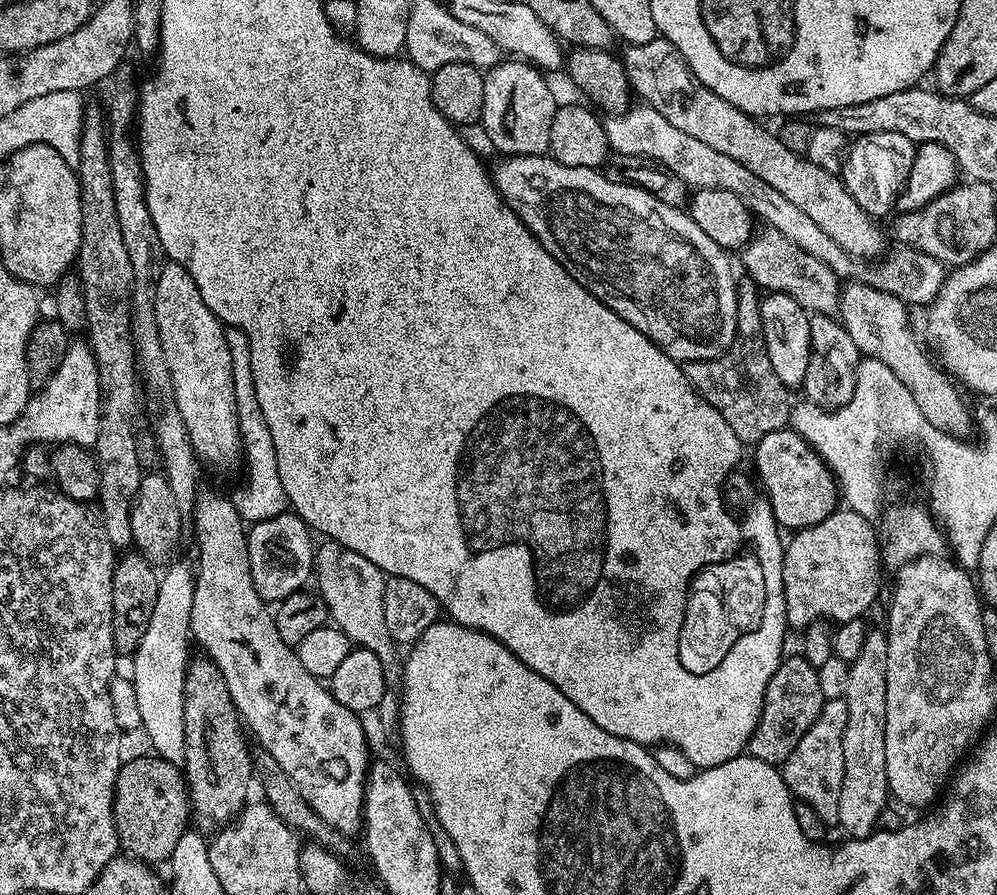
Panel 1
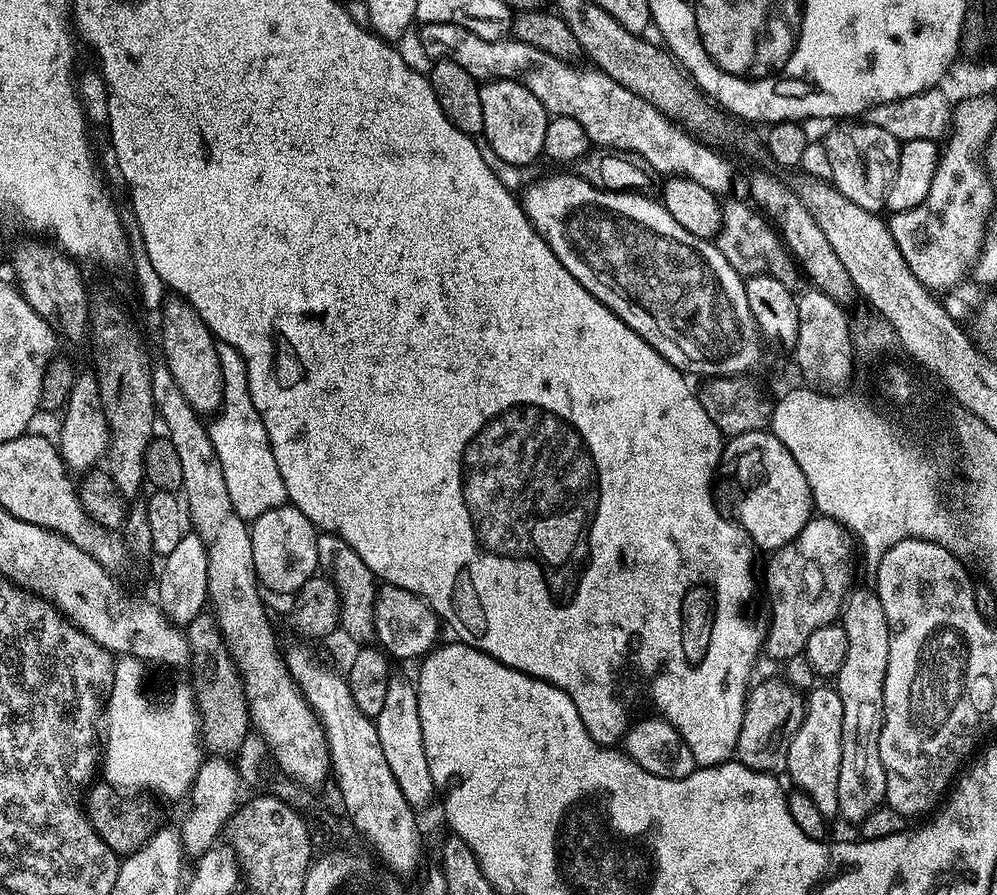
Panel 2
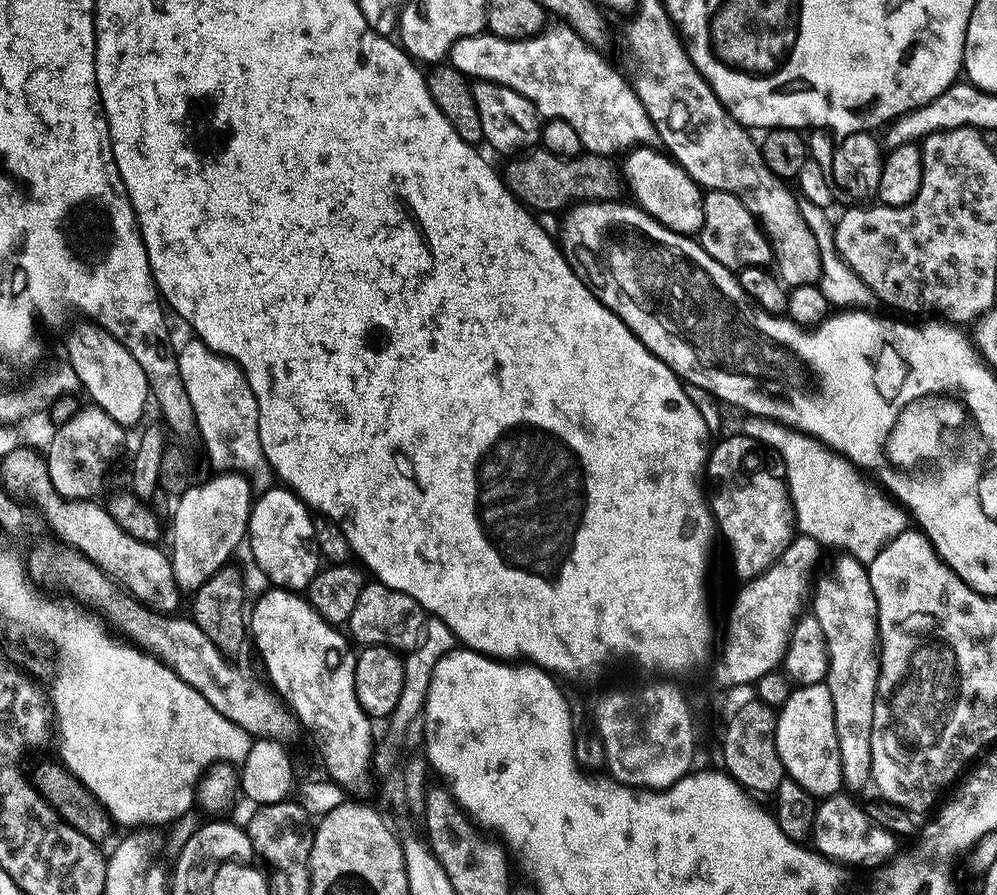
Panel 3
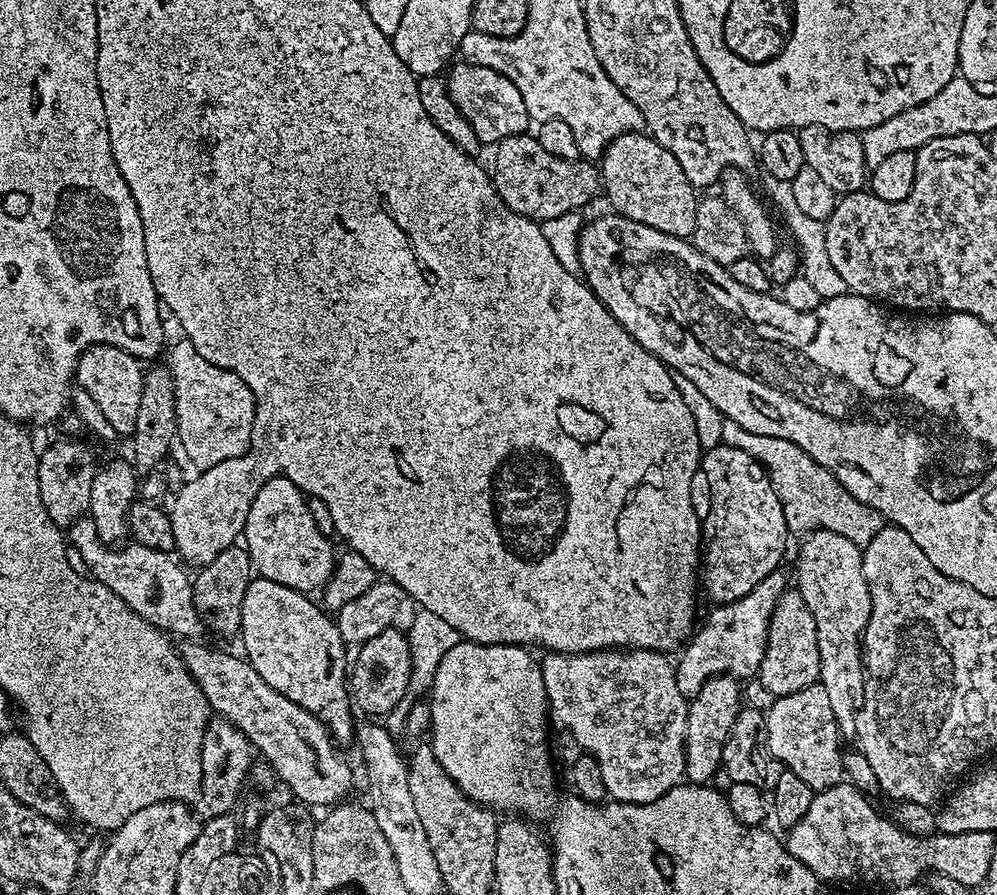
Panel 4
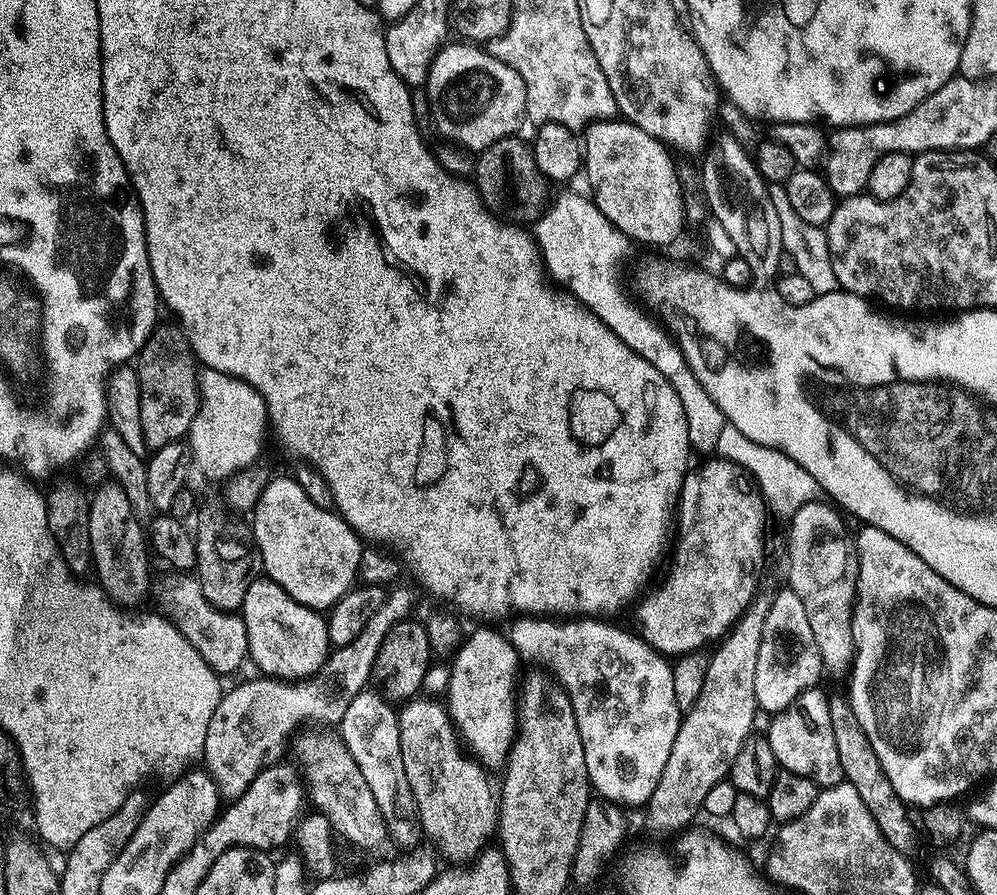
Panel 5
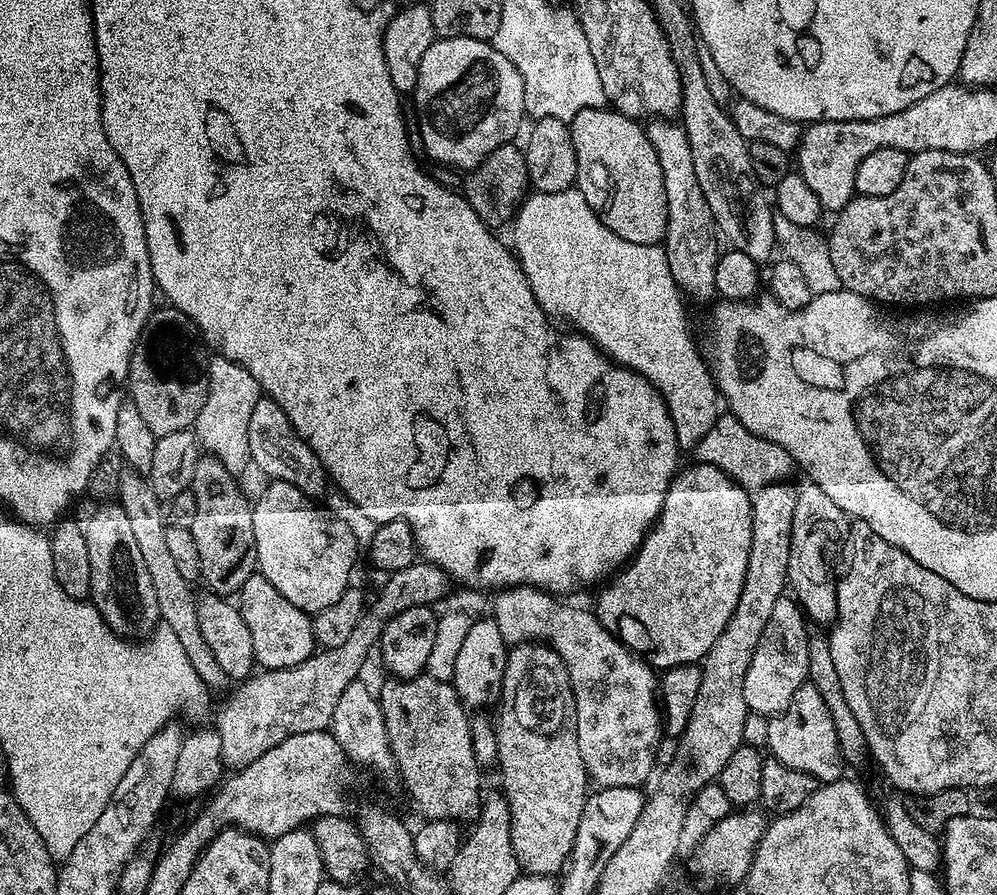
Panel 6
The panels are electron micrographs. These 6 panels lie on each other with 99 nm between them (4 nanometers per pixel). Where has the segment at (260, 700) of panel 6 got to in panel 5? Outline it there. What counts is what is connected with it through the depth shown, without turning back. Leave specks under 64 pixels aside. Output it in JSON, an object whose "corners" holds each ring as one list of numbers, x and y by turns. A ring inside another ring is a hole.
{"corners":[[393,587,385,595,382,606,374,612,370,622,366,622,362,634,358,634,354,642,336,648,315,676,297,682,275,678,248,680,221,695,214,718,210,718,210,727,206,729,202,757,203,767,214,782,221,801,242,798,242,794,246,794,246,786,250,786,262,770,285,759,284,743,296,724,312,719,329,720,332,726,339,725,342,714,346,714,346,706,350,706,350,702,369,687,372,667,378,658,378,650,382,650,386,634,399,620,409,619,412,592,400,587]]}

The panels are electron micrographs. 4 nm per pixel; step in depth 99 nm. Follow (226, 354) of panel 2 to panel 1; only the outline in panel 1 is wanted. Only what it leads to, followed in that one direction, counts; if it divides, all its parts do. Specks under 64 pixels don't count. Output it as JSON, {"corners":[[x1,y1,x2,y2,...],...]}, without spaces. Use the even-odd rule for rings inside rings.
{"corners":[[225,327,224,333,232,355,234,394,242,437,242,464,248,467,248,485,244,492,234,496,234,503,245,521,254,525,263,520,278,518,283,512,289,511,290,505,286,490,282,490,282,478,278,478,278,454,274,450,274,438,270,438,270,426,266,426,266,418,262,418,262,409,258,407,258,394,254,394,254,374,250,370,250,342,240,328]]}

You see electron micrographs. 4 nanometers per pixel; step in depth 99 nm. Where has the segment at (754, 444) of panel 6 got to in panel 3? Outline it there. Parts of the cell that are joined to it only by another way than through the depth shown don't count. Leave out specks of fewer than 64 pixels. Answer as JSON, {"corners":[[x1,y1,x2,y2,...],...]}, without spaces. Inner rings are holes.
{"corners":[[748,418,745,421,744,428,742,428,743,435,749,436,754,442,760,443,761,440,762,443,769,444,784,459,785,473,783,472,783,475,786,477,788,493,792,497,796,527,803,535,814,538,822,546,833,544,834,547,840,548,836,550,853,556,858,562,867,566,874,558,878,558,878,554,894,537,909,531,908,512,879,483,871,484,863,476,865,473,847,456,841,455,821,439,816,439,804,431,797,431,787,424,759,418]]}

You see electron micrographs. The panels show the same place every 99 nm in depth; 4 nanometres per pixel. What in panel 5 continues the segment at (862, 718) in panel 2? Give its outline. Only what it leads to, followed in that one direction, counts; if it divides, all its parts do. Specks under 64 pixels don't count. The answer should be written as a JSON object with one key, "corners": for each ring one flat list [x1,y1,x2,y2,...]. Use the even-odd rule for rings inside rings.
{"corners":[[820,503,804,504,790,517,786,584,798,594,806,609,825,673,829,677,847,677,852,671,852,657,856,654,852,637,852,611,856,605,858,578,856,541,844,525,845,517,831,503]]}

